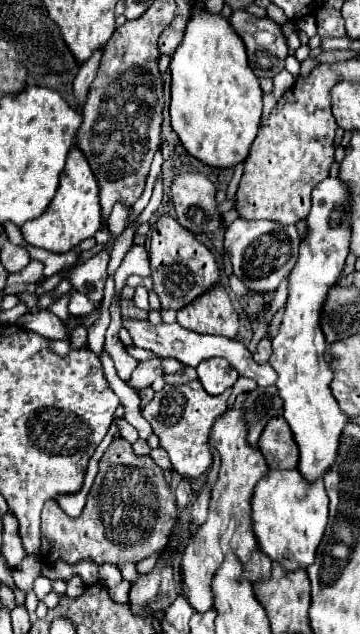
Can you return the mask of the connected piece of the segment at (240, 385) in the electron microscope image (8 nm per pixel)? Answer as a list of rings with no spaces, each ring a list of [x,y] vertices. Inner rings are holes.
[[[239,376],[238,380],[235,382],[235,384],[232,387],[232,394],[229,397],[228,400],[228,409],[231,409],[233,407],[234,401],[236,397],[245,392],[245,391],[251,391],[254,390],[257,387],[257,383],[251,379],[246,378],[245,376]]]

